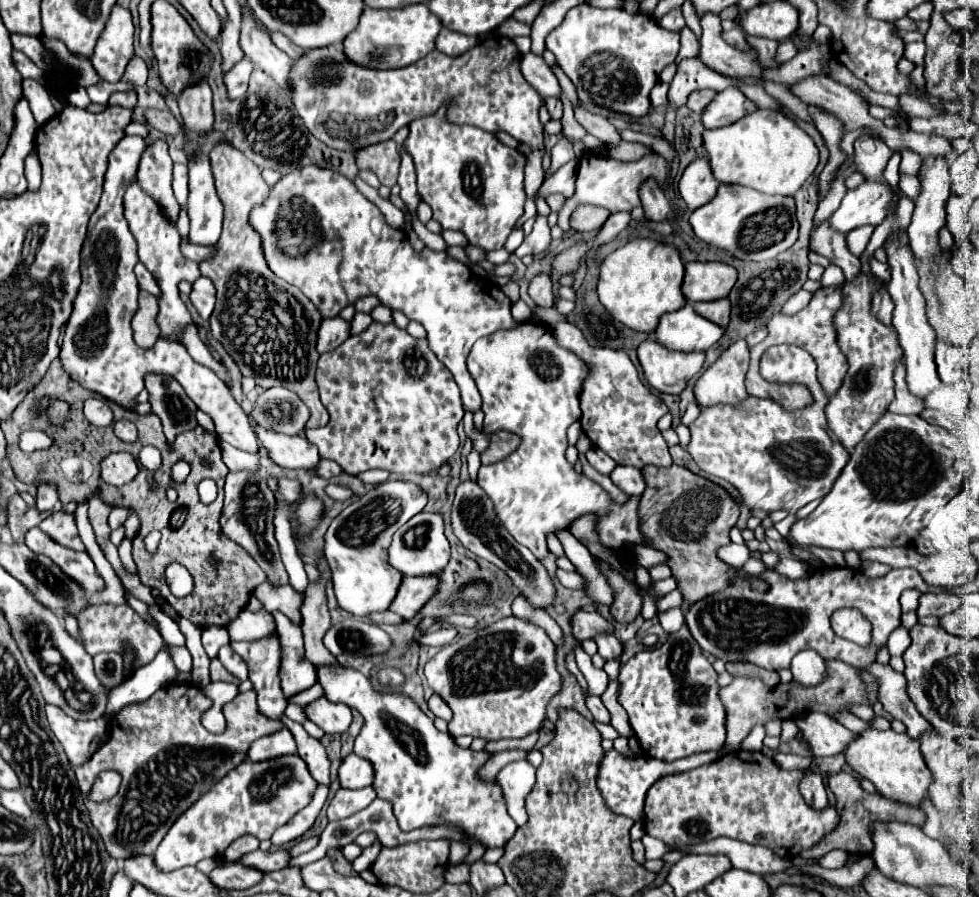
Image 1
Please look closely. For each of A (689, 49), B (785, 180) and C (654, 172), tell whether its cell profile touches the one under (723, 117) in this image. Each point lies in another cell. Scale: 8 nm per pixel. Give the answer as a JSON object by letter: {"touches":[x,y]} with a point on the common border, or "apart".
{"A":"apart","B":{"touches":[733,122]},"C":"apart"}

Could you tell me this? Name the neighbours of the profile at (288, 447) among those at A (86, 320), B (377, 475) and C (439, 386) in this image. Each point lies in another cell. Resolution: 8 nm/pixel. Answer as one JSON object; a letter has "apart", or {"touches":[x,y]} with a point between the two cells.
{"A":{"touches":[256,436]},"B":"apart","C":{"touches":[315,445]}}

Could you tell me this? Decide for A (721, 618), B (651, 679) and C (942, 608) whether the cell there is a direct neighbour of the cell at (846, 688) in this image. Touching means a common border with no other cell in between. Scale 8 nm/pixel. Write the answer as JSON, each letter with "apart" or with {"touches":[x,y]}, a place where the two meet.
{"A":{"touches":[845,661]},"B":{"touches":[726,714]},"C":"apart"}

